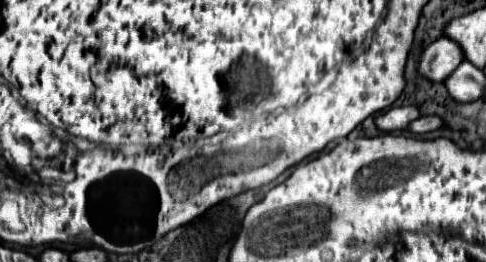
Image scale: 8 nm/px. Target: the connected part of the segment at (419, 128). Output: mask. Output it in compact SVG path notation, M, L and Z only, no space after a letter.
M431 115L431 117L419 117L415 121L411 121L411 127L407 127L411 133L429 133L429 131L435 131L439 129L443 123L439 117Z

